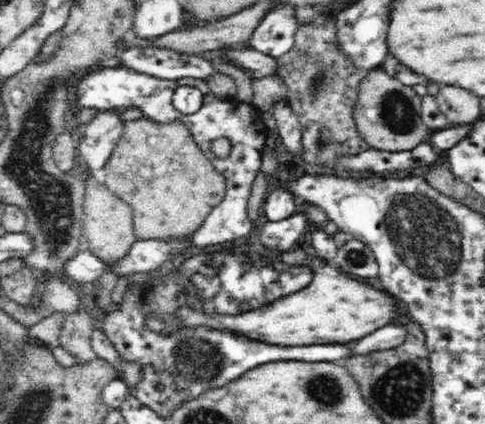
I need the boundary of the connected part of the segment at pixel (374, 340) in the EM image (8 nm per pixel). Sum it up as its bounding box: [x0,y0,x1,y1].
[349,321,408,356]

